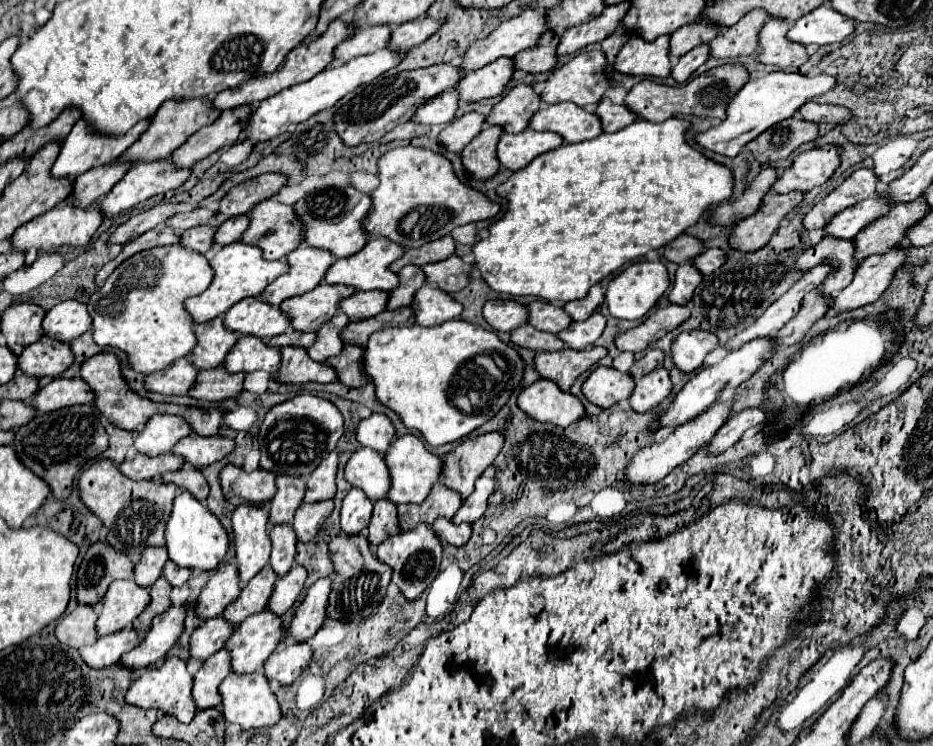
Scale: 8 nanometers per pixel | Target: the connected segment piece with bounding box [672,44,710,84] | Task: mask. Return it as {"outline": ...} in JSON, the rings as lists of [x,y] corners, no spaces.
{"outline":[[[700,44],[700,46],[692,48],[692,52],[686,52],[678,60],[674,60],[674,66],[672,66],[674,80],[678,84],[684,84],[692,76],[692,72],[698,66],[702,66],[708,58],[710,58],[710,44]]]}

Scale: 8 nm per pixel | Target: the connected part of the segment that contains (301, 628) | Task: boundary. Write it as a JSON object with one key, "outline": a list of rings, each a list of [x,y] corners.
{"outline":[[[332,576],[320,578],[306,594],[302,604],[298,606],[294,620],[290,622],[288,634],[294,636],[294,640],[308,640],[312,638],[318,628],[326,620],[326,606],[328,606],[328,592],[332,590]]]}

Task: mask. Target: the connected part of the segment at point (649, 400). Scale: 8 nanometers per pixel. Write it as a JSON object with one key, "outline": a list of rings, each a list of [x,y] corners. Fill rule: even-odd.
{"outline":[[[666,368],[652,370],[644,378],[636,382],[636,388],[630,396],[630,406],[636,412],[650,412],[652,408],[658,408],[662,400],[666,400],[672,392],[672,382]]]}

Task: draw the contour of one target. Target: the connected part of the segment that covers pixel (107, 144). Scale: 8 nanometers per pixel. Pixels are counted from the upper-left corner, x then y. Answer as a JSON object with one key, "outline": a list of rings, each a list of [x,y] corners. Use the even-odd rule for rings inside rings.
{"outline":[[[78,120],[78,124],[72,128],[72,132],[66,136],[66,140],[60,146],[60,154],[50,170],[52,178],[66,178],[66,180],[74,180],[76,176],[88,172],[90,168],[98,168],[98,166],[106,166],[110,162],[114,162],[130,144],[134,144],[138,140],[138,136],[148,128],[148,120],[142,120],[140,124],[136,124],[136,128],[132,128],[132,132],[126,132],[122,138],[110,138],[110,136],[102,136],[102,134],[94,134],[88,132],[86,122]]]}

